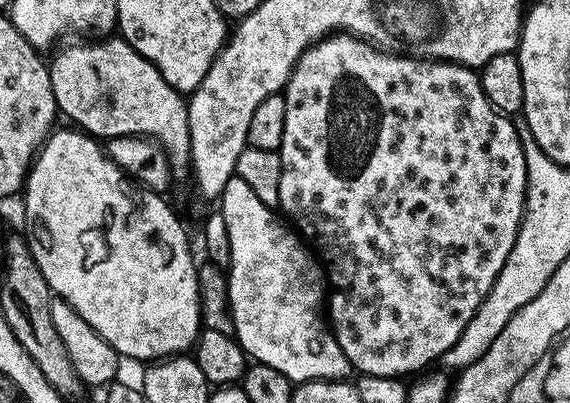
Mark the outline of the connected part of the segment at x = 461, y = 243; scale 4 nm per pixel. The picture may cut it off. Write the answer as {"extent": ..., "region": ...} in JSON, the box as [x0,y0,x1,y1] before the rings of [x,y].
{"extent":[278,34,526,378],"region":[[[347,34],[325,36],[323,40],[319,40],[316,44],[311,44],[298,58],[298,62],[290,74],[288,84],[284,87],[282,95],[286,102],[286,130],[282,130],[282,146],[279,150],[284,181],[278,186],[278,198],[280,199],[278,208],[290,221],[291,227],[307,241],[311,251],[318,257],[324,269],[327,288],[326,316],[330,321],[332,334],[335,336],[338,346],[342,346],[342,354],[346,354],[346,358],[352,363],[353,369],[357,373],[365,376],[404,378],[407,372],[417,371],[416,373],[419,373],[424,370],[419,370],[419,368],[424,368],[427,364],[434,362],[436,364],[443,353],[450,350],[458,342],[459,335],[466,330],[466,326],[473,318],[475,311],[478,310],[479,304],[486,298],[490,286],[494,286],[494,282],[498,278],[506,258],[510,258],[510,250],[514,250],[514,238],[518,238],[518,230],[524,217],[524,199],[526,198],[526,158],[524,157],[524,147],[516,133],[515,123],[505,113],[499,112],[490,102],[490,98],[486,98],[477,69],[467,68],[465,64],[449,64],[446,60],[425,60],[414,56],[385,52],[384,49],[376,48],[374,45],[369,44],[368,41],[361,40],[358,36]]]}

